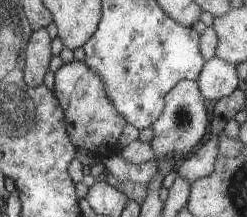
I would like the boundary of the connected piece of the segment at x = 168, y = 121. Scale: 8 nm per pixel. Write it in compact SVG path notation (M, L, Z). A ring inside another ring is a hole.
M183 79L177 82L164 96L164 109L161 116L150 126L153 129L153 136L148 142L155 150L155 158L170 159L171 161L185 158L207 134L207 108L205 97L200 93L198 84L194 80Z

